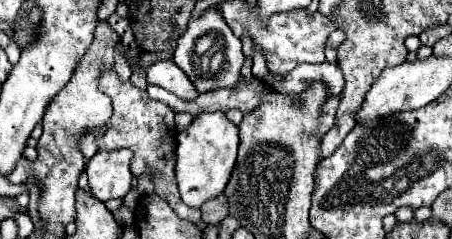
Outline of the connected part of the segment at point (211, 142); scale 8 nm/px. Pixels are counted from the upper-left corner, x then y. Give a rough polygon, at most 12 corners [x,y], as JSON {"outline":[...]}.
{"outline":[[200,113],[178,135],[182,201],[218,197],[234,169],[238,127]]}

